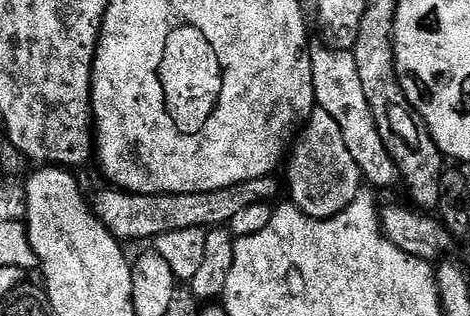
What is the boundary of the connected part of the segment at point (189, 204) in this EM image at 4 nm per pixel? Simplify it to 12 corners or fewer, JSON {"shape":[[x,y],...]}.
{"shape":[[278,176],[204,193],[107,187],[93,212],[116,241],[210,230],[281,193]]}

